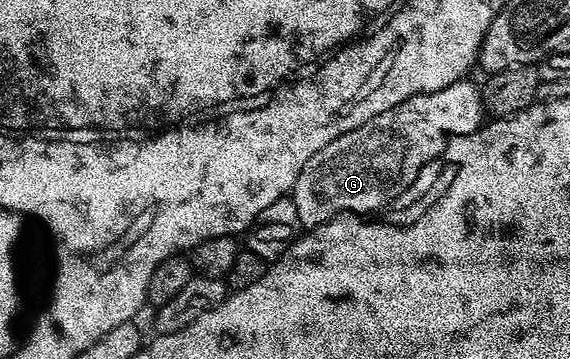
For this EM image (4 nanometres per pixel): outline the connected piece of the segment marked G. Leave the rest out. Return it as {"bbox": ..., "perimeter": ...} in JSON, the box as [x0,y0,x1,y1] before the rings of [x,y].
{"bbox":[291,78,486,228],"perimeter":[[[464,78],[455,85],[447,85],[447,89],[411,97],[387,109],[387,113],[371,117],[371,121],[359,125],[359,129],[351,129],[351,133],[335,137],[331,145],[323,145],[323,149],[319,149],[319,153],[315,153],[315,157],[303,165],[291,192],[295,209],[299,209],[302,228],[318,227],[329,219],[346,213],[380,212],[412,185],[415,177],[419,177],[423,165],[439,157],[439,153],[443,153],[443,149],[456,135],[466,135],[482,126],[481,115],[486,114],[486,109],[481,103],[481,87],[469,82],[468,78]]]}

